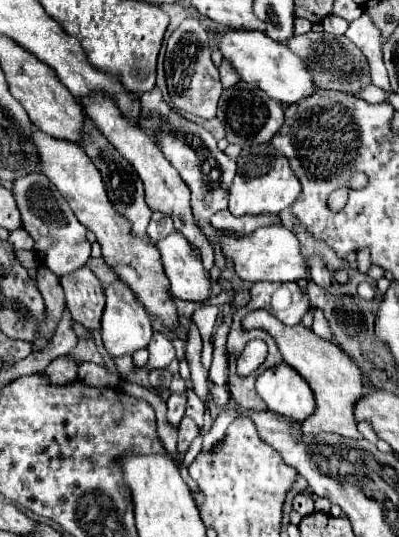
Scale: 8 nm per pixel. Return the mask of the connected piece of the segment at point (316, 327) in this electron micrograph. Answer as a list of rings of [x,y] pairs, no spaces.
[[[314,308],[313,328],[311,328],[311,330],[313,330],[317,336],[321,336],[323,340],[335,340],[333,332],[331,332],[331,328],[329,328],[329,322],[327,322],[327,318],[325,318],[325,314],[318,308]]]

